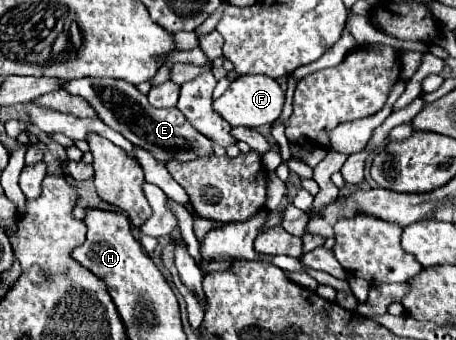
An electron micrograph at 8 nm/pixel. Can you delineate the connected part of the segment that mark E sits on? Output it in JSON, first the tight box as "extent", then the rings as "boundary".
{"extent":[62,78,214,162],"boundary":[[[80,78],[80,80],[70,80],[64,82],[62,88],[74,96],[84,98],[94,112],[98,112],[98,118],[122,134],[126,140],[130,140],[134,146],[148,150],[156,160],[168,162],[168,160],[178,160],[178,162],[190,162],[198,156],[214,156],[212,142],[202,136],[178,108],[164,108],[158,110],[148,104],[148,98],[138,92],[138,88],[130,82],[124,80],[114,80],[114,78]]]}

